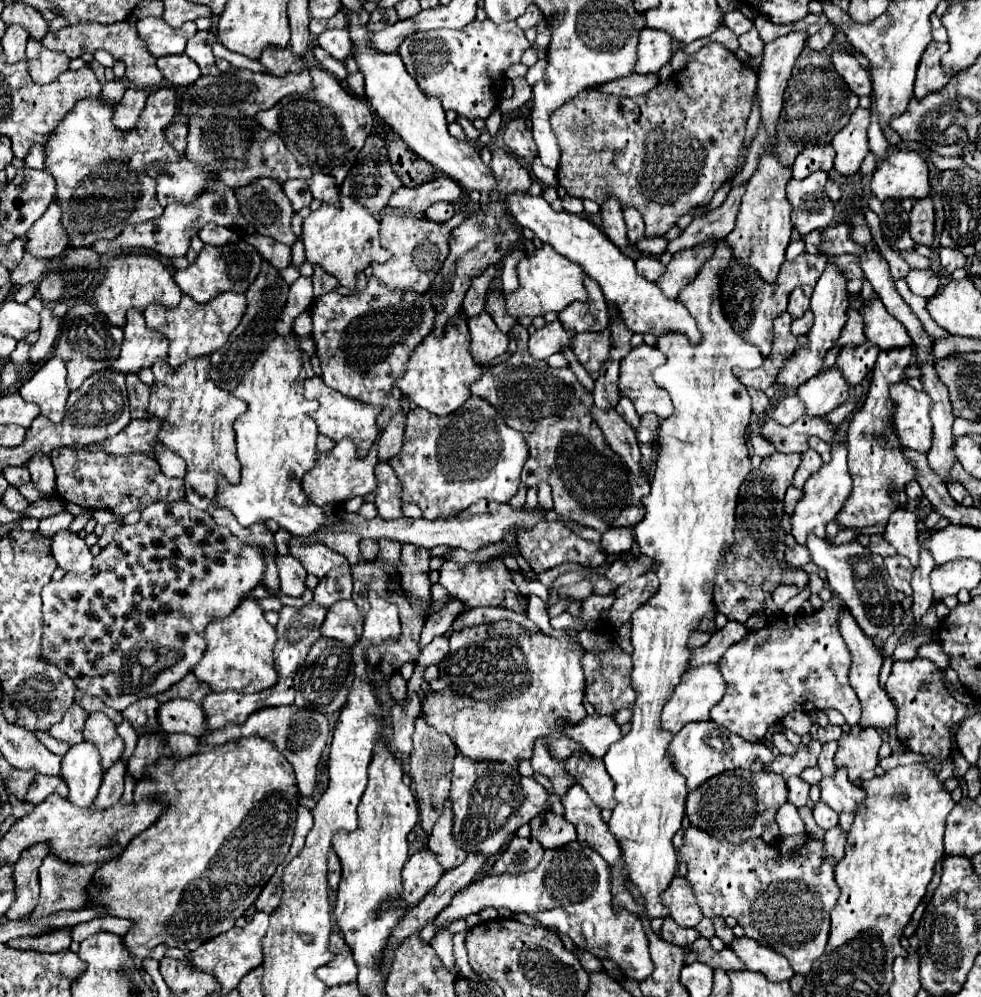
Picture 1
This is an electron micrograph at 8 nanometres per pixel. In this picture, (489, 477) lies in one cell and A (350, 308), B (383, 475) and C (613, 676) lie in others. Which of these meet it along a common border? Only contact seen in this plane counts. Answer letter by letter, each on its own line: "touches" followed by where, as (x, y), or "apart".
A: touches (402, 440)
B: touches (400, 480)
C: apart

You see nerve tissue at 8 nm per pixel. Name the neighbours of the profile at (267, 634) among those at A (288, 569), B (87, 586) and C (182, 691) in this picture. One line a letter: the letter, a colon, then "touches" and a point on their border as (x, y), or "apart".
A: apart
B: touches (205, 631)
C: touches (201, 681)

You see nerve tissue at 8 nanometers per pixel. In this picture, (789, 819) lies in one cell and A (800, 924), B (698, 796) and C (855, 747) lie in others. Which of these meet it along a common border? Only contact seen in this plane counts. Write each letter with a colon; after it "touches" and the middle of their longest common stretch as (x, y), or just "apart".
A: touches (792, 836)
B: touches (777, 810)
C: apart

